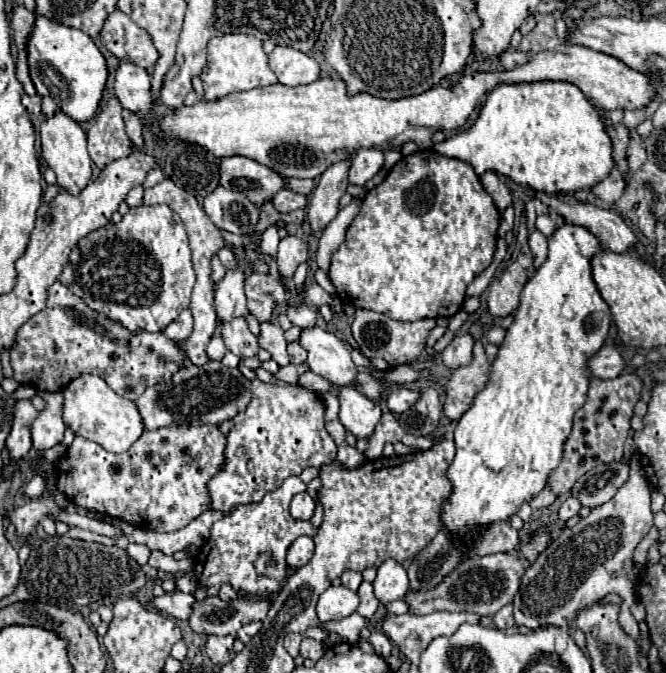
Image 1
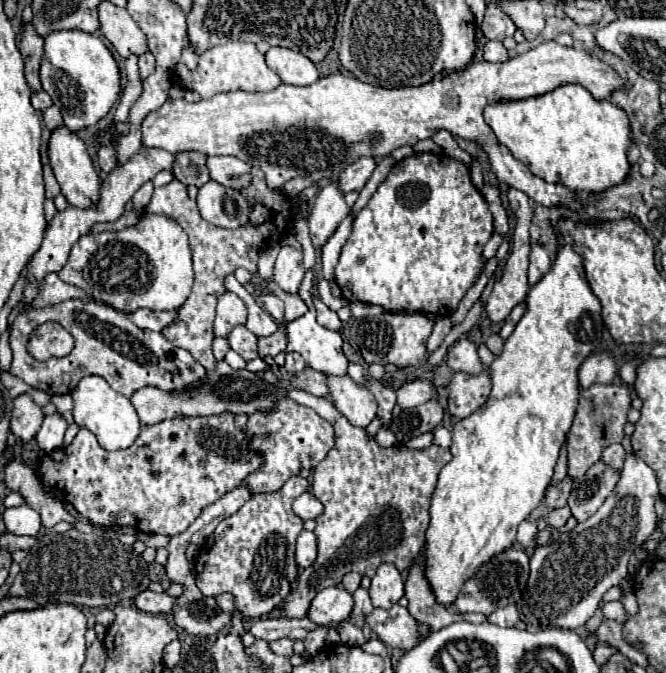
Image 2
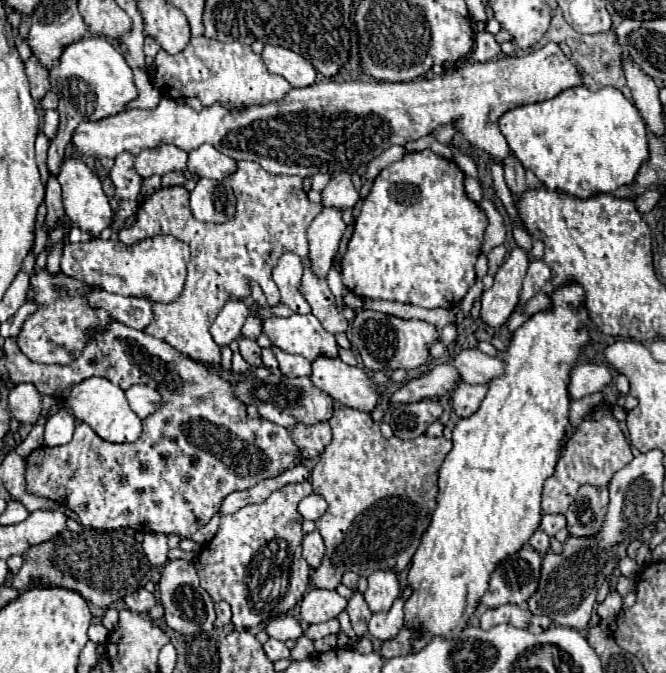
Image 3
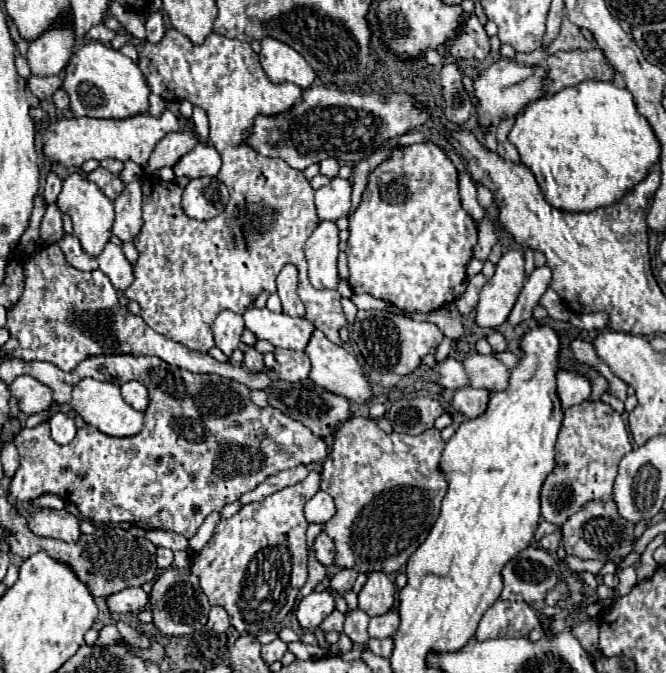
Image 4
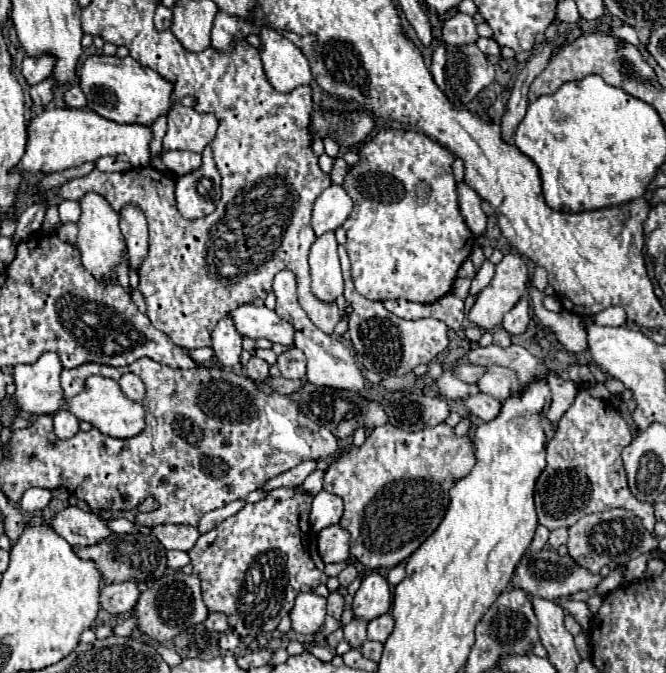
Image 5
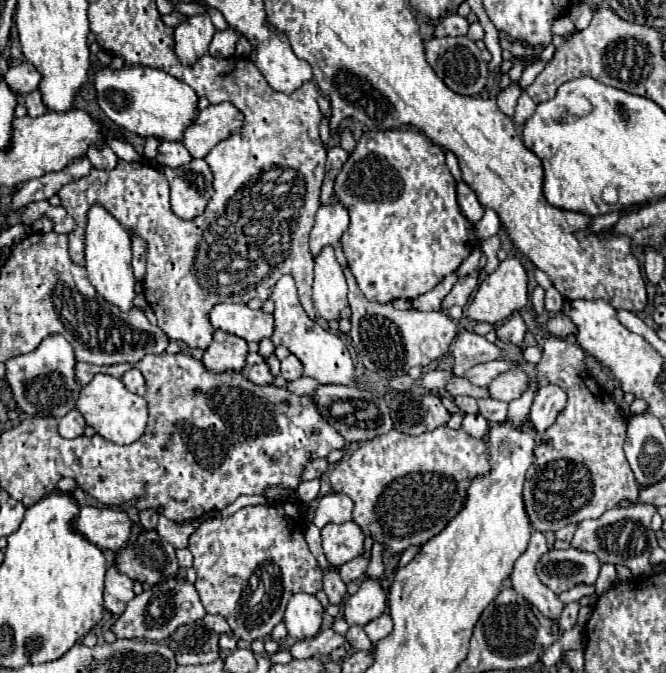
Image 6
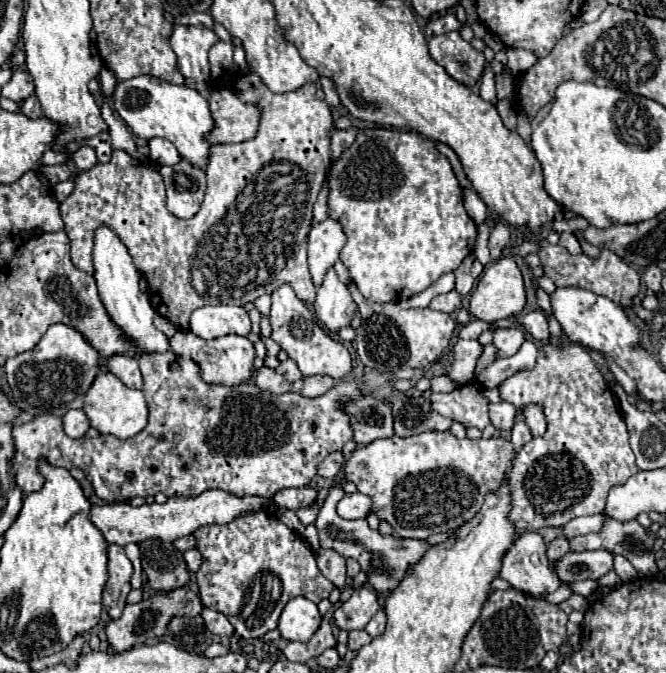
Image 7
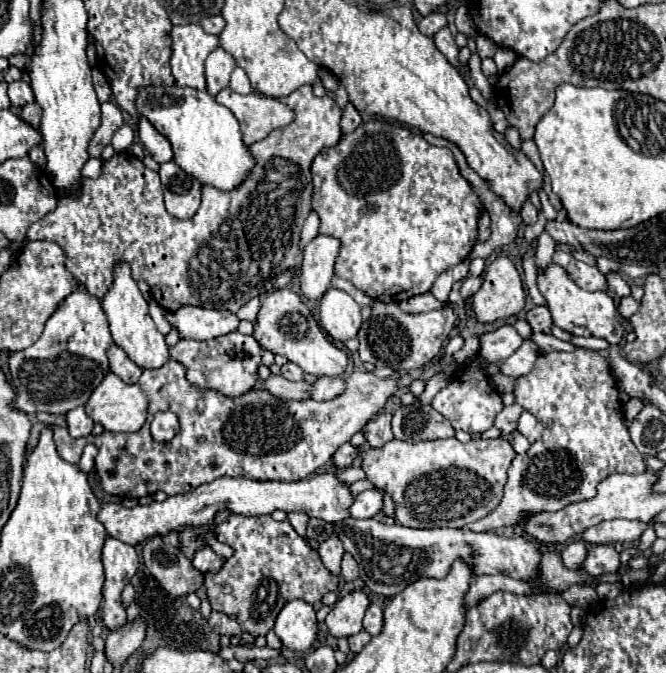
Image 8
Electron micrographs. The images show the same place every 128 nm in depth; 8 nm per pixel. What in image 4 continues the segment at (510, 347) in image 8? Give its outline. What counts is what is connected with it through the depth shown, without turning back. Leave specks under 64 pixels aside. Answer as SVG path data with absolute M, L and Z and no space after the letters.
M548 266L536 268L532 272L532 276L526 278L524 288L522 288L522 292L520 292L510 316L508 316L508 322L512 326L516 326L516 324L532 318L532 310L538 306L538 302L548 286L550 286L550 268Z

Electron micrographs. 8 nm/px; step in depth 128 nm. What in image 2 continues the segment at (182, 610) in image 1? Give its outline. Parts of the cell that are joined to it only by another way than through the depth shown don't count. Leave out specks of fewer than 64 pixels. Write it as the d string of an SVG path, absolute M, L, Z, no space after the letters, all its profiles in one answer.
M144 590L144 592L140 592L134 598L136 608L142 610L142 612L150 612L150 614L166 614L166 612L172 612L174 602L176 602L176 598L168 596L166 592L154 594L150 590Z

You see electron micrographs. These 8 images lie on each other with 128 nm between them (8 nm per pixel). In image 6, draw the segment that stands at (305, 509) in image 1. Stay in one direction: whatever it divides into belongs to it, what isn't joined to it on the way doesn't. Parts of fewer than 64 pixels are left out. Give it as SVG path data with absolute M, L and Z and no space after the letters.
M326 494L320 500L312 522L318 528L324 528L328 522L342 524L352 520L352 510L354 510L354 502L346 494Z

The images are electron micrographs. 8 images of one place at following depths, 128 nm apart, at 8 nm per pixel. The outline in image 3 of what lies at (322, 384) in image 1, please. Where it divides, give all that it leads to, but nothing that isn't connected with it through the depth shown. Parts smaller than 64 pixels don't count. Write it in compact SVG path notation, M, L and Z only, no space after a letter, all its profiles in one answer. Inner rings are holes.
M250 374L250 376L246 376L246 382L234 384L234 392L246 406L254 402L258 406L258 412L262 418L272 420L286 428L292 428L294 424L310 426L310 424L326 422L326 420L330 420L332 410L334 410L334 400L330 396L326 396L326 392L316 388L308 376L302 376L302 378L270 376L266 380L258 380ZM134 384L126 390L126 398L130 408L138 414L138 418L148 418L154 410L158 410L160 406L160 394L156 390L152 390L150 386L144 384Z

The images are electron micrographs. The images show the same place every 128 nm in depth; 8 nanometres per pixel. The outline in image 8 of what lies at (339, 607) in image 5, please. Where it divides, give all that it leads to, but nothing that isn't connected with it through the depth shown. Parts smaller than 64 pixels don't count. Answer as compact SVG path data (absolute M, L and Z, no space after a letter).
M332 534L326 542L320 544L320 558L324 562L324 566L332 572L332 574L340 574L340 560L344 554L344 544L340 542L340 538L336 534Z

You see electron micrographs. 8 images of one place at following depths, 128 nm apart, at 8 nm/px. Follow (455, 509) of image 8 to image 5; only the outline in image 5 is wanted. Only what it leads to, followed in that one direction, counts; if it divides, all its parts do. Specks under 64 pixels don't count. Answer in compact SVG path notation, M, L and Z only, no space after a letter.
M384 424L380 428L374 428L374 432L366 438L366 442L360 446L360 448L350 448L346 446L344 448L344 454L334 462L330 464L328 472L324 474L324 490L326 492L332 492L336 496L340 496L344 500L344 516L340 520L340 526L346 528L350 532L350 554L362 562L364 566L368 568L392 568L396 564L400 564L402 560L406 560L414 550L418 550L418 546L438 528L438 524L442 522L444 514L446 514L446 508L450 504L450 488L462 478L462 476L468 476L470 474L470 468L474 468L474 444L470 444L470 436L456 436L454 434L454 428L450 428L448 424L438 424L434 428L426 428L426 430L420 430L420 432L404 432L392 424Z

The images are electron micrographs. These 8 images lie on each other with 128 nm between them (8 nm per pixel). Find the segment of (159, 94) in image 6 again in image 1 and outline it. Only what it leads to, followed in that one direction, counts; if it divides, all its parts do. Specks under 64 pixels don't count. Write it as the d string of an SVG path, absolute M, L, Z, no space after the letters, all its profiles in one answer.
M36 16L28 42L28 64L38 94L50 96L68 118L74 122L88 122L98 112L108 80L108 68L100 48L86 32Z

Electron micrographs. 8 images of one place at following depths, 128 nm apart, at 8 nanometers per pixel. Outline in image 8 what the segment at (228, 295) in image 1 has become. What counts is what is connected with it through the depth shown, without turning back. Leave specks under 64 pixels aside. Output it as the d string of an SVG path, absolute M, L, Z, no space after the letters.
M230 332L226 336L218 336L204 342L178 340L178 344L170 348L170 358L174 358L186 368L186 380L194 384L198 390L216 390L222 392L224 396L236 398L256 386L258 382L256 370L260 366L262 348L254 340L254 336Z

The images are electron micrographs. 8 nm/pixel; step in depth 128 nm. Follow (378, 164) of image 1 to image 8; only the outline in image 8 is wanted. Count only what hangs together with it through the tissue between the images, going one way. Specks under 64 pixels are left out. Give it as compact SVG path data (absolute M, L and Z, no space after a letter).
M316 236L302 252L300 266L300 290L308 300L320 300L330 288L334 276L334 260L338 256L340 242L330 236Z

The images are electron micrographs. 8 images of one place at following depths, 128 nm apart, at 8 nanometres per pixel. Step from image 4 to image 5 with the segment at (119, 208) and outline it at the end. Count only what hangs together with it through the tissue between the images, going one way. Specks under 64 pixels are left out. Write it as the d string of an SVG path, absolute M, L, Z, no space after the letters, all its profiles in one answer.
M126 206L120 212L120 228L128 244L130 268L138 270L148 252L148 226L144 214L136 206Z

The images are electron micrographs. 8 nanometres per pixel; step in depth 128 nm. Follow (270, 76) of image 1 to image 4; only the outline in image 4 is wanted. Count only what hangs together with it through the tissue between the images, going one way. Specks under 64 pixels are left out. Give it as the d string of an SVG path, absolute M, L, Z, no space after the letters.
M110 10L104 16L102 24L114 30L116 34L130 36L132 44L138 50L138 66L148 78L148 84L154 94L162 96L166 102L188 100L192 106L198 106L206 112L210 122L210 142L222 158L218 180L222 180L230 190L230 202L226 204L224 212L216 216L216 220L186 220L186 212L180 206L184 189L174 181L168 182L158 176L142 174L140 182L144 194L144 226L140 236L134 240L140 258L134 266L134 282L128 286L124 296L140 304L140 316L152 330L174 342L184 344L190 350L208 352L214 346L210 326L216 320L216 316L222 310L242 314L260 292L274 292L278 272L284 264L290 262L300 272L298 296L306 306L306 318L318 330L322 330L330 342L342 344L338 330L346 326L346 318L340 306L340 294L336 290L316 290L308 280L308 266L304 258L304 244L320 222L314 206L314 188L310 186L310 180L304 176L304 172L290 168L284 160L258 156L258 152L254 152L254 148L246 144L246 138L250 136L250 130L254 126L254 118L258 114L276 116L282 112L290 112L290 108L302 98L302 88L290 82L272 84L260 66L258 54L250 48L248 42L242 40L230 40L220 34L210 34L202 46L194 46L184 34L168 30L158 44L150 44L148 40L134 38Z

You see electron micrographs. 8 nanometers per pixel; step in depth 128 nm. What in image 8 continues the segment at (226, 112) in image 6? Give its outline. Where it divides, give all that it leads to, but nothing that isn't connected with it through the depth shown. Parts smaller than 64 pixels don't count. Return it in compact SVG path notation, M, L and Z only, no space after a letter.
M224 88L216 96L216 102L230 108L238 118L242 138L248 146L264 140L272 130L288 126L294 120L294 110L276 98L264 98L256 94L242 96L230 88Z

